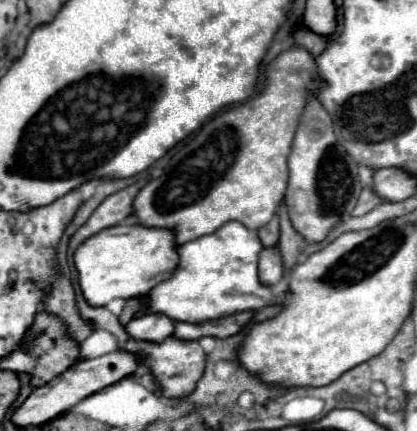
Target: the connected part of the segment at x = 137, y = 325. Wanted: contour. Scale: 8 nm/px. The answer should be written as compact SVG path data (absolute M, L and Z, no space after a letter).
M141 315L141 317L131 319L125 331L135 341L161 343L167 337L171 337L171 327L175 327L175 323L167 319L167 315Z

